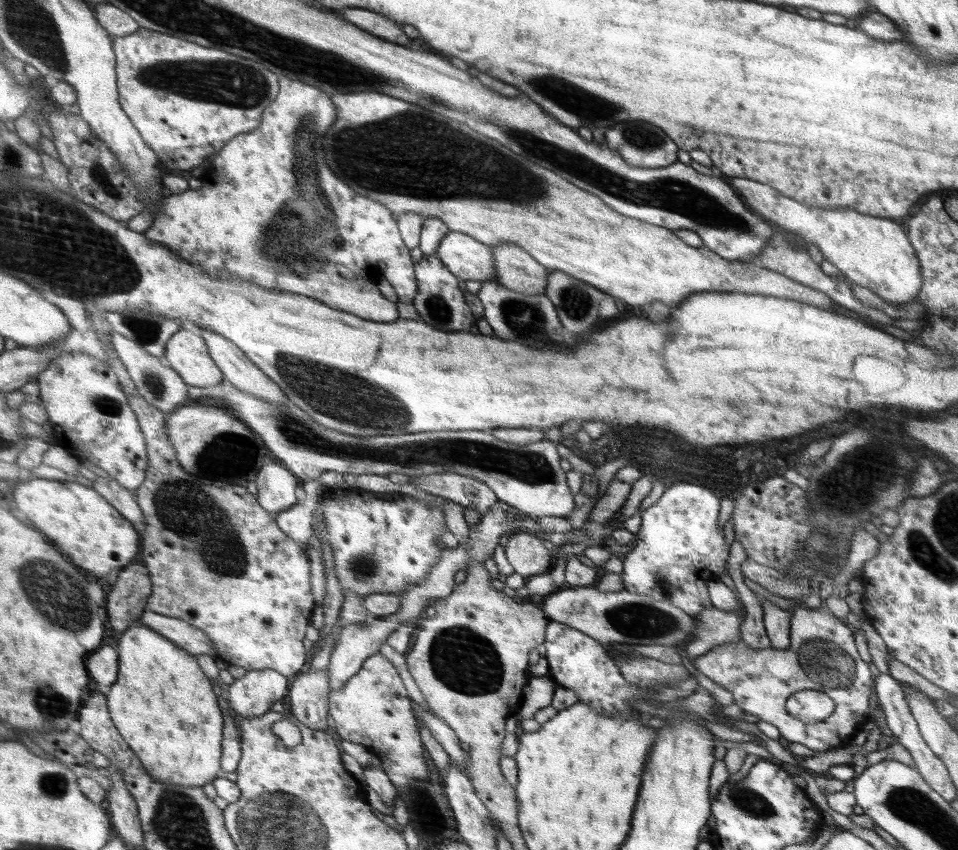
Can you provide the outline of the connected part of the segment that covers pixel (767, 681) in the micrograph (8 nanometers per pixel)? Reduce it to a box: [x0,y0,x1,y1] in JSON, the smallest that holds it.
[692,603,873,752]

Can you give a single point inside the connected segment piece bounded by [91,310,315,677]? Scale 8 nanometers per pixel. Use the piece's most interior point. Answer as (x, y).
(218, 560)

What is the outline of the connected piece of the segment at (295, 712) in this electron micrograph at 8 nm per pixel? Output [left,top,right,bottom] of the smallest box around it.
[290,667,331,731]

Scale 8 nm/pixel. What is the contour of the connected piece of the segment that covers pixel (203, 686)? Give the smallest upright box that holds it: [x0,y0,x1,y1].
[105,625,224,787]

